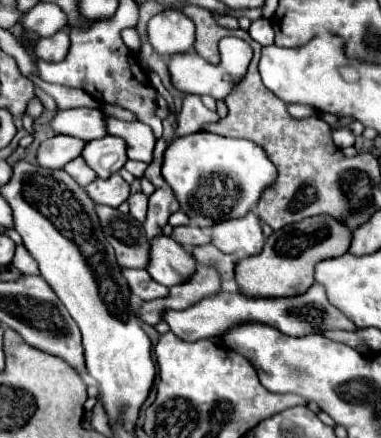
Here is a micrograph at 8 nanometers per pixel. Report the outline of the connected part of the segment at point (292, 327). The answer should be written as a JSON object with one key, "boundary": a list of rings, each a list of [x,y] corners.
{"boundary":[[[317,283],[311,285],[303,295],[295,295],[295,297],[287,297],[287,299],[247,297],[241,291],[223,291],[221,289],[215,295],[203,297],[199,303],[187,307],[183,311],[167,311],[163,315],[163,321],[169,323],[171,331],[177,337],[181,337],[183,341],[221,337],[229,329],[243,325],[243,323],[263,323],[263,325],[279,329],[285,335],[291,335],[291,337],[305,337],[305,335],[333,331],[333,329],[345,329],[345,331],[357,329],[351,319],[345,319],[345,315],[329,303],[327,293]]]}

